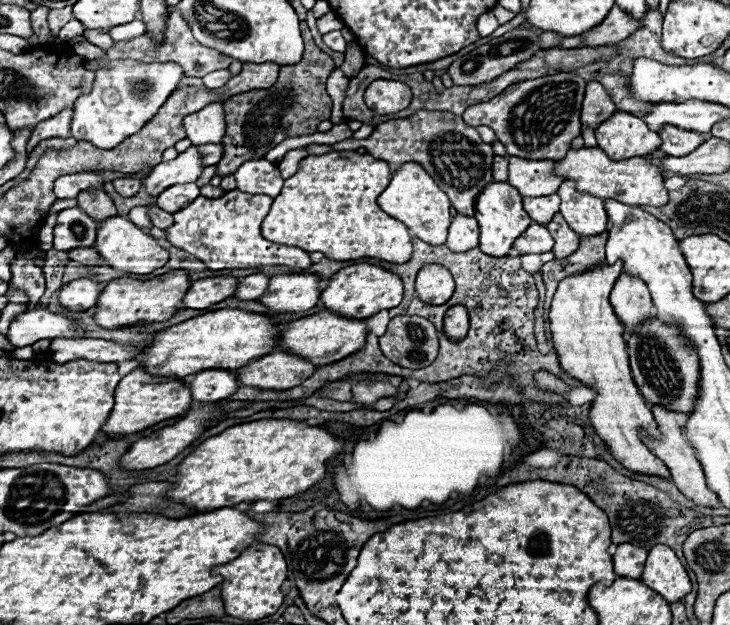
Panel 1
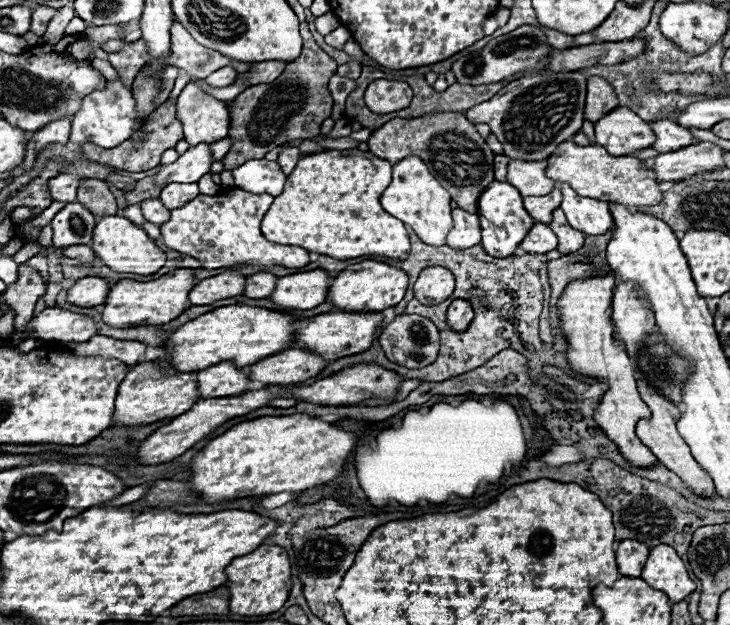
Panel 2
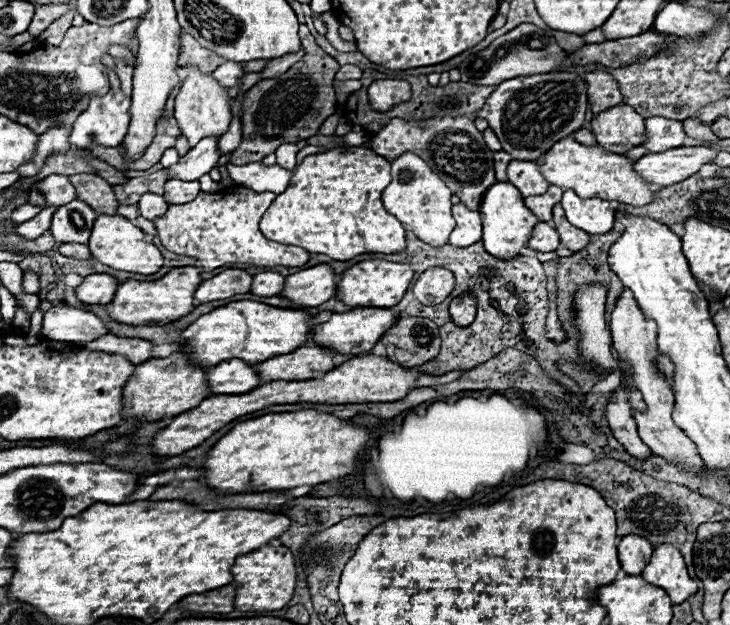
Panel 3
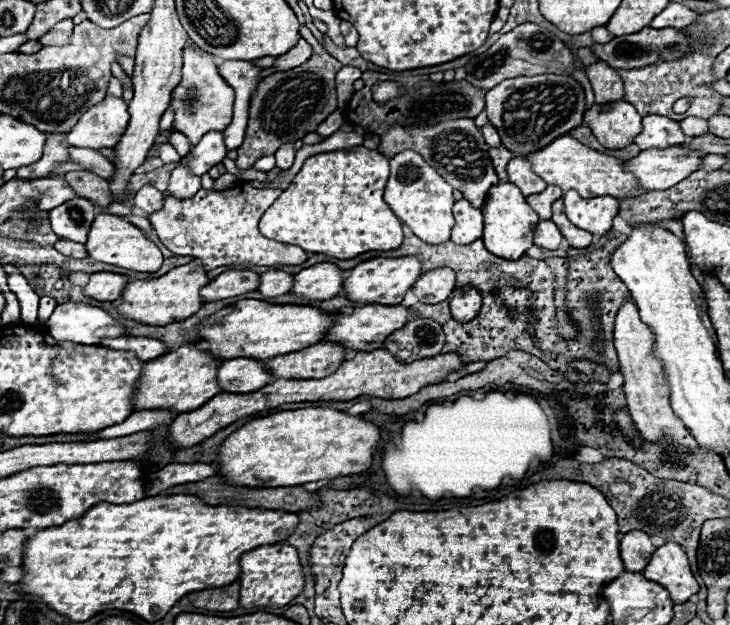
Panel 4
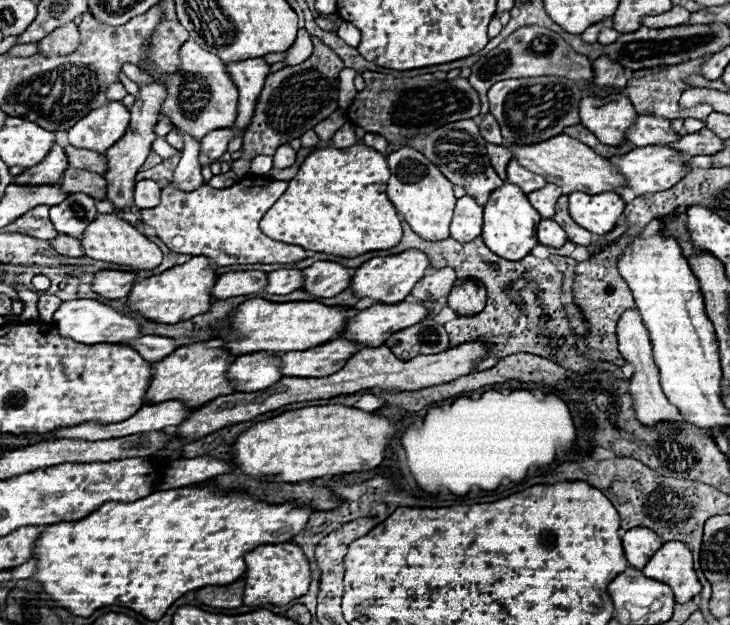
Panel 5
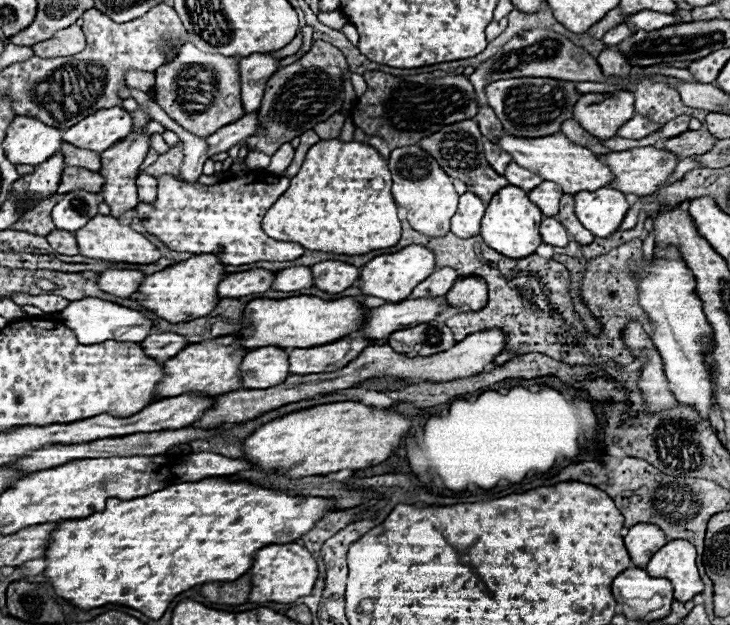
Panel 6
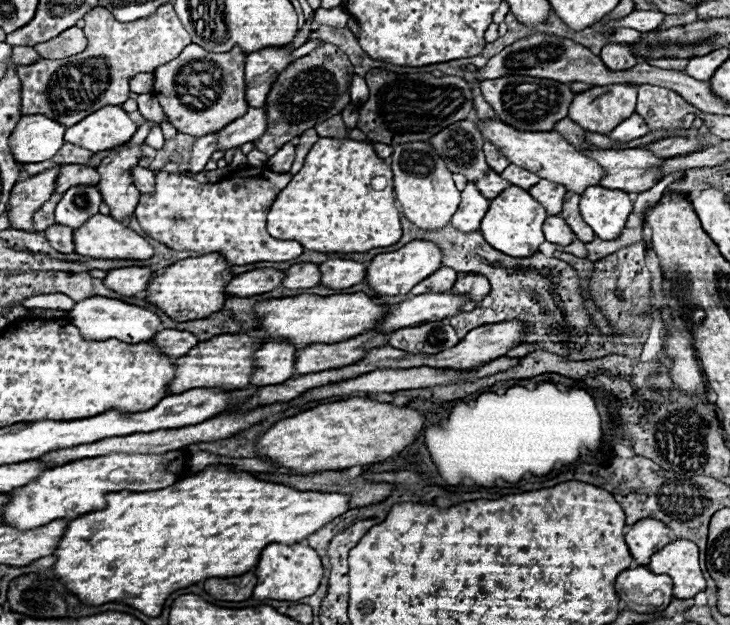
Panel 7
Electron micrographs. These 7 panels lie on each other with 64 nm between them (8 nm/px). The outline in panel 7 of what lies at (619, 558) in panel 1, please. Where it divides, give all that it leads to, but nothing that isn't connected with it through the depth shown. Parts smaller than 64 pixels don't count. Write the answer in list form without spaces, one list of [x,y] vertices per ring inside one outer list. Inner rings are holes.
[[[654,518],[638,520],[636,524],[632,524],[630,532],[626,534],[626,544],[628,544],[634,560],[638,564],[646,566],[654,552],[658,552],[660,548],[664,548],[666,544],[672,542],[670,532],[672,530],[660,520],[654,520]]]

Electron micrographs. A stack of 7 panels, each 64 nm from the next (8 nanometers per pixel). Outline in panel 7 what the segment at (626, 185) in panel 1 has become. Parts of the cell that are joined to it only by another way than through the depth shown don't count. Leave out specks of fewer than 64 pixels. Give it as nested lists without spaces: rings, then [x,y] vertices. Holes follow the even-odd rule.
[[[490,118],[490,120],[478,120],[476,126],[480,128],[482,136],[490,140],[502,156],[506,156],[512,164],[526,168],[530,172],[536,172],[540,178],[546,178],[556,184],[564,184],[566,190],[570,192],[584,192],[588,186],[600,184],[600,176],[604,174],[602,168],[584,156],[576,146],[568,144],[560,134],[556,132],[526,132],[526,130],[516,130],[510,124],[504,124],[500,118]]]

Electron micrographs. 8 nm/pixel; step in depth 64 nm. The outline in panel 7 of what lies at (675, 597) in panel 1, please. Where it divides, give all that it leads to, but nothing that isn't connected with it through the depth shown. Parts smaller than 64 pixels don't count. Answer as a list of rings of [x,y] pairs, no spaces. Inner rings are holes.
[[[674,540],[658,550],[650,568],[656,574],[668,574],[674,580],[674,596],[688,600],[706,590],[706,580],[698,564],[698,546],[690,540]]]

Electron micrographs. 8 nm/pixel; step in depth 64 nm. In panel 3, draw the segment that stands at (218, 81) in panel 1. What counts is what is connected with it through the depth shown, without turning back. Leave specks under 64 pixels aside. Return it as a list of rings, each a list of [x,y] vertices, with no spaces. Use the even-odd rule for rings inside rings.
[[[226,62],[226,64],[222,64],[222,66],[218,66],[218,68],[214,70],[216,80],[220,80],[226,88],[238,86],[240,80],[244,78],[244,74],[246,74],[246,72],[244,72],[244,68],[242,68],[240,62]]]

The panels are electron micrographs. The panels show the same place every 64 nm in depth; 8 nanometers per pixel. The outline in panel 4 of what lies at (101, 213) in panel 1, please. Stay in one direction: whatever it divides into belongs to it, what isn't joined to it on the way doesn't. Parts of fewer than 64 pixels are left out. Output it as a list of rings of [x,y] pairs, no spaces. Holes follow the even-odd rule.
[[[86,170],[66,172],[64,178],[78,196],[88,196],[88,200],[92,200],[96,206],[108,206],[112,202],[108,180]]]

